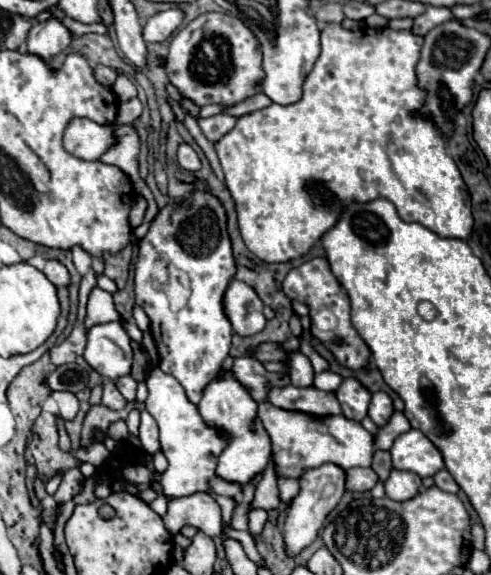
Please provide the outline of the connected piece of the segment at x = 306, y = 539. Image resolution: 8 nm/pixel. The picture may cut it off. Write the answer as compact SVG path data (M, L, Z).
M322 464L322 466L312 468L300 476L300 494L292 500L292 504L286 512L284 530L282 530L286 554L290 558L296 558L306 546L310 546L316 540L318 530L322 528L326 516L330 514L330 510L336 508L336 504L340 502L340 498L346 490L344 480L346 480L346 474L336 464Z

